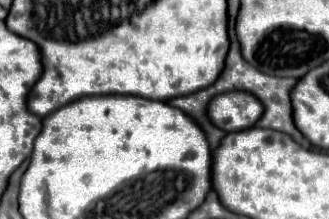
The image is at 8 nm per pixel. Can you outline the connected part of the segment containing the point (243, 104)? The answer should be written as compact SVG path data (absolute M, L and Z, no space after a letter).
M226 92L210 100L206 114L214 126L224 132L252 128L262 116L262 104L248 92Z

